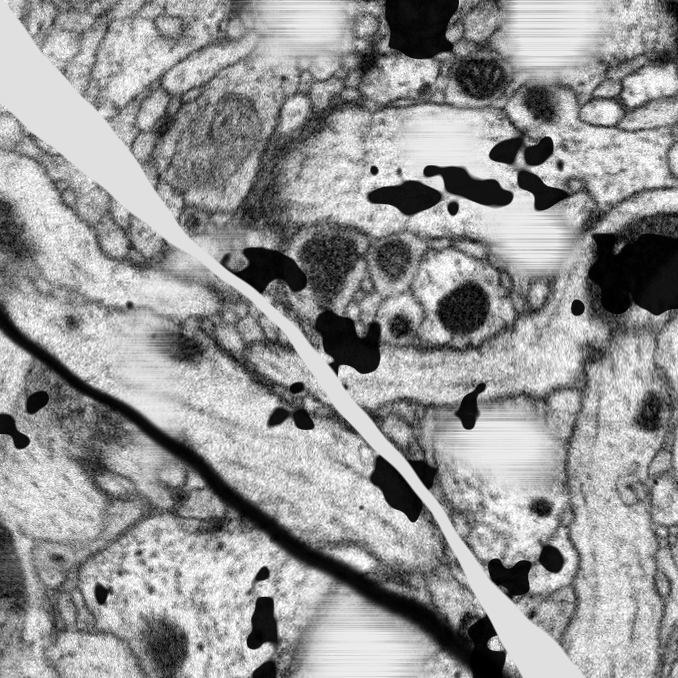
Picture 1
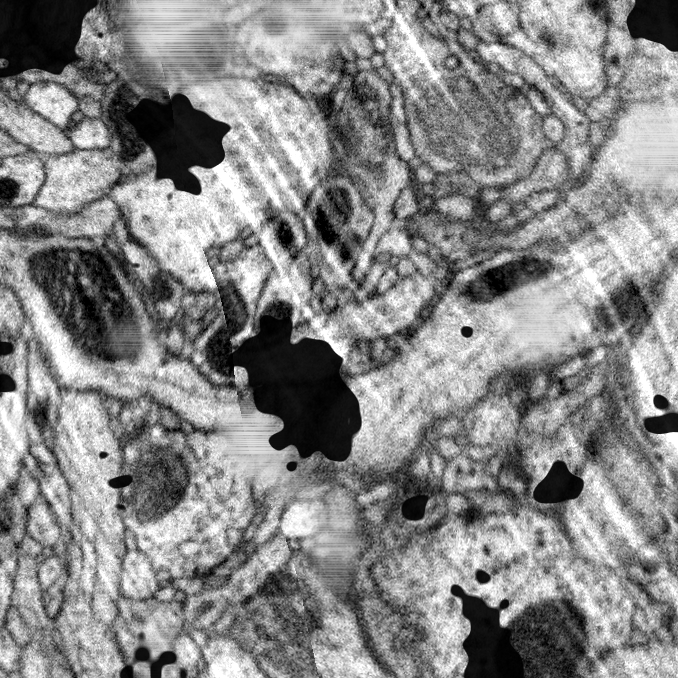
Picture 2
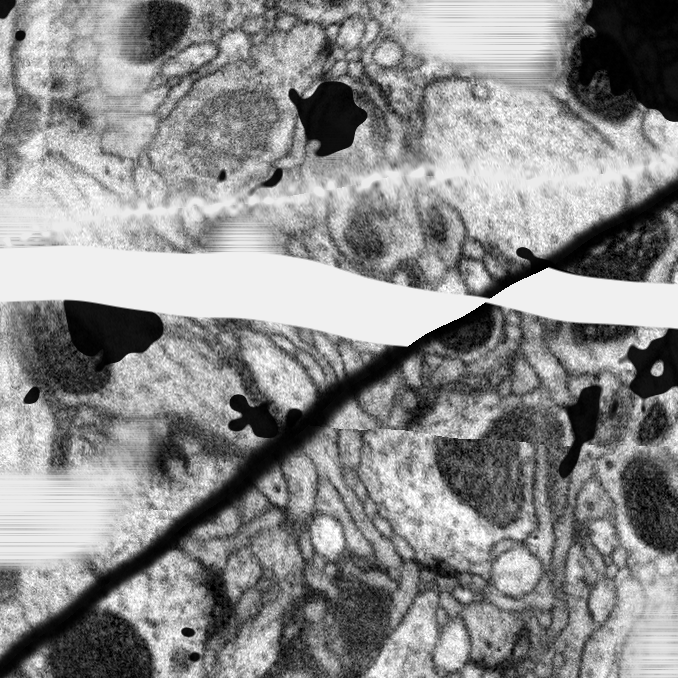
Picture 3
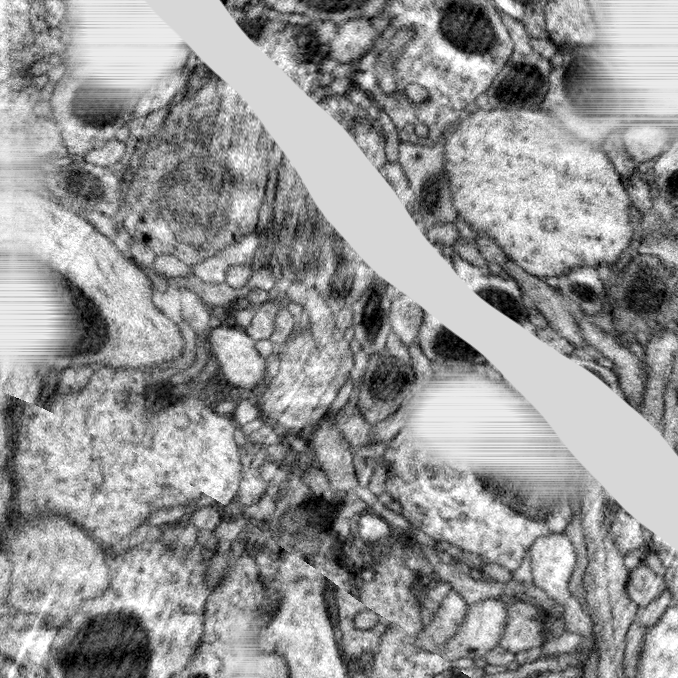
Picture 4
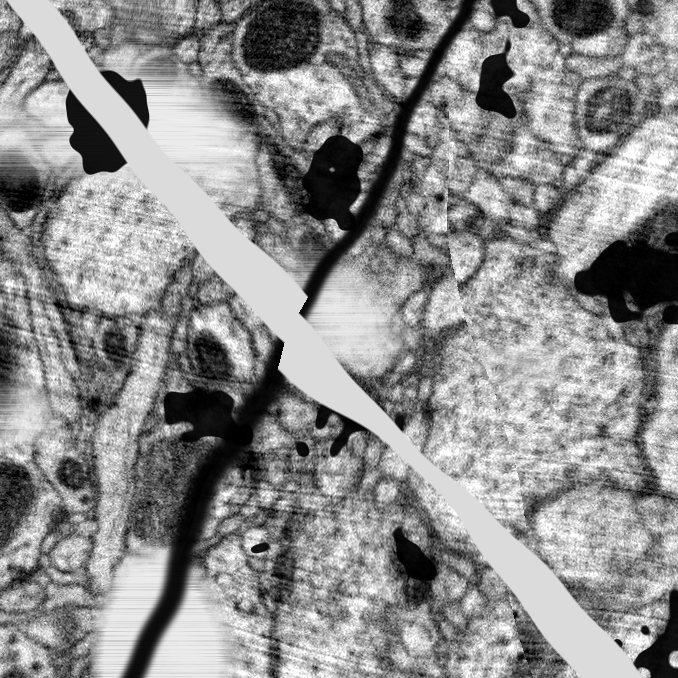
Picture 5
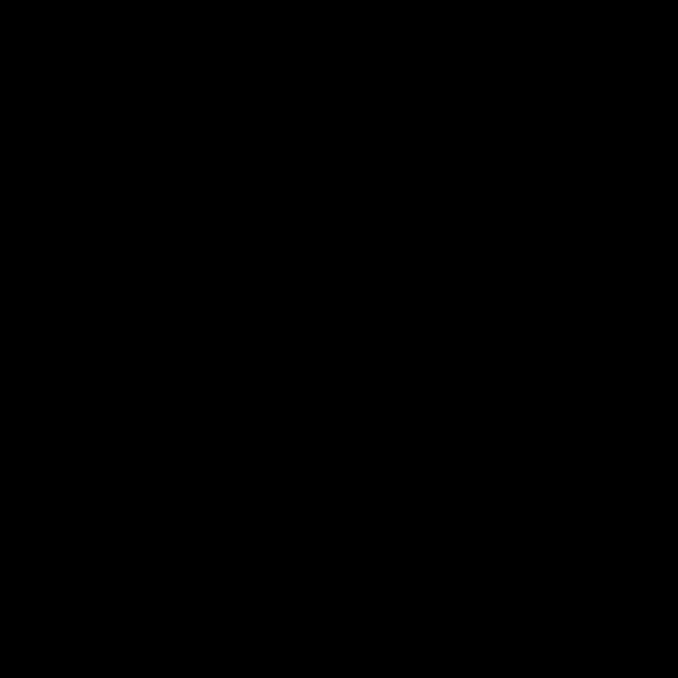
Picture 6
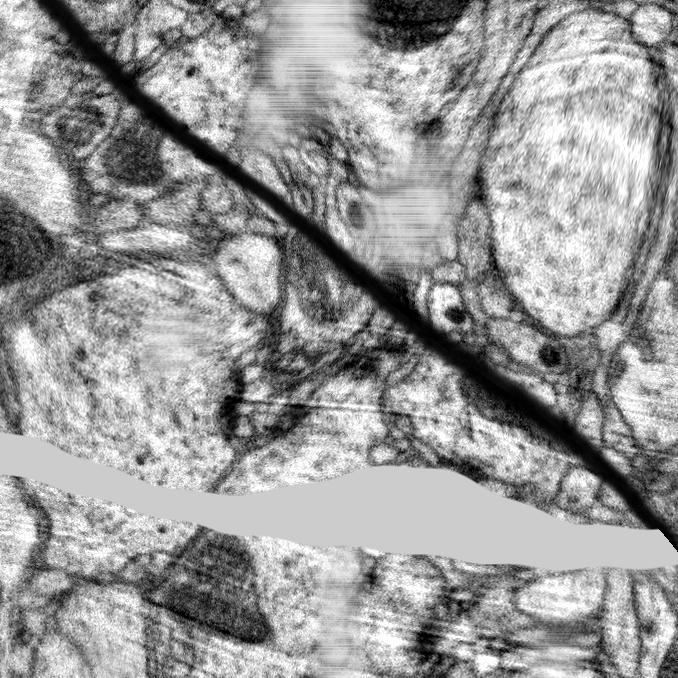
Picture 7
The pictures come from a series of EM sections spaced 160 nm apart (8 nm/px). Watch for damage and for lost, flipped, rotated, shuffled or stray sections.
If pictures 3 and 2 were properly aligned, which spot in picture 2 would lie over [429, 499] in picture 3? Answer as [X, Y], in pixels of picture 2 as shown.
[204, 513]

